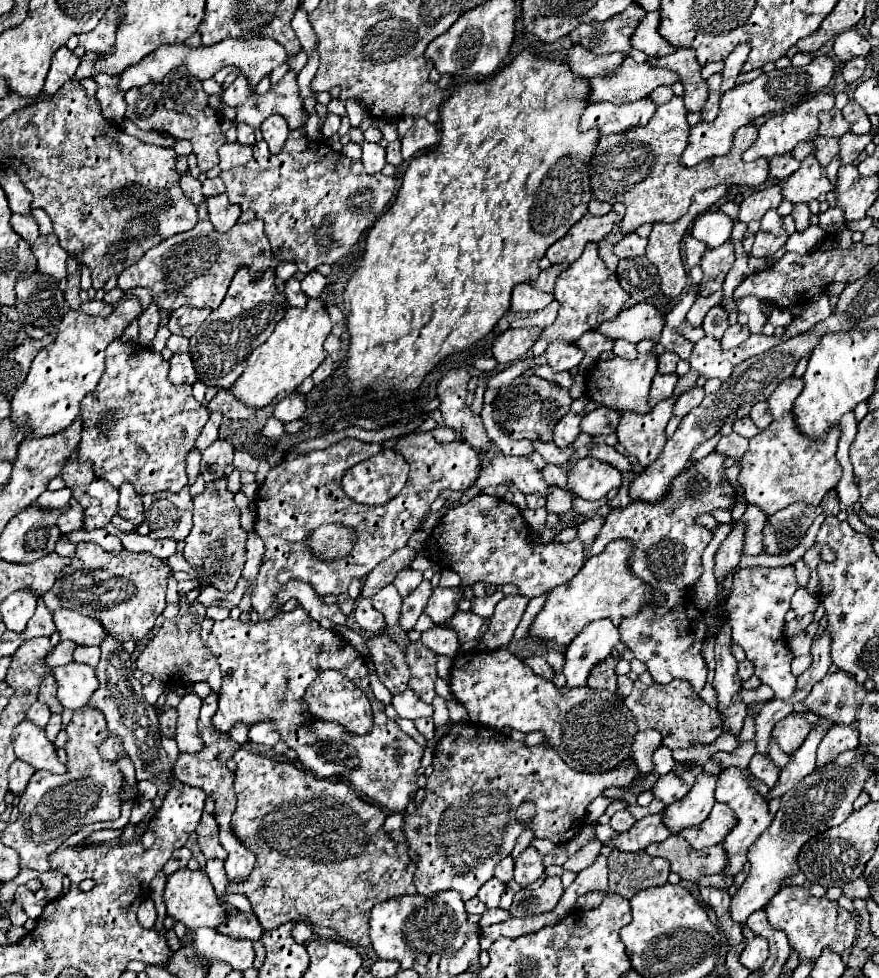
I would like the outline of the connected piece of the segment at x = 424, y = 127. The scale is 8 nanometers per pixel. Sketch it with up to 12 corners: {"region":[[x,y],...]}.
{"region":[[418,117],[402,137],[402,159],[438,143],[436,125]]}

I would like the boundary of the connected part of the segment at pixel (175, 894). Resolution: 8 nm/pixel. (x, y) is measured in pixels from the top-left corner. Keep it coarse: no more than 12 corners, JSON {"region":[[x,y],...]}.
{"region":[[204,871],[166,879],[168,917],[192,931],[226,921]]}

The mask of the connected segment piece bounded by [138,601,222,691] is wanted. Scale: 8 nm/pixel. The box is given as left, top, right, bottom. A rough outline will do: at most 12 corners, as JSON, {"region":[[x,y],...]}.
{"region":[[206,607],[166,619],[138,657],[140,669],[172,685],[206,681],[220,667],[200,641]]}

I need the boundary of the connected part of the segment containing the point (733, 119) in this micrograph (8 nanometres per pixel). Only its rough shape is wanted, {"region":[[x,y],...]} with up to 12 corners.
{"region":[[830,57],[762,73],[690,129],[680,163],[726,155],[734,133],[804,103],[832,79]]}

